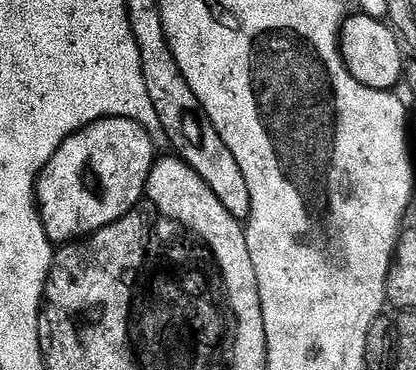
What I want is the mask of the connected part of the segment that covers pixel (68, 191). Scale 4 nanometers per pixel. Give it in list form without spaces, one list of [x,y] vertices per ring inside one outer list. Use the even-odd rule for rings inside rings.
[[[99,119],[76,135],[70,135],[61,149],[53,153],[37,180],[39,215],[52,244],[62,245],[84,238],[128,215],[144,198],[147,178],[157,158],[155,143],[153,136],[132,119]]]

